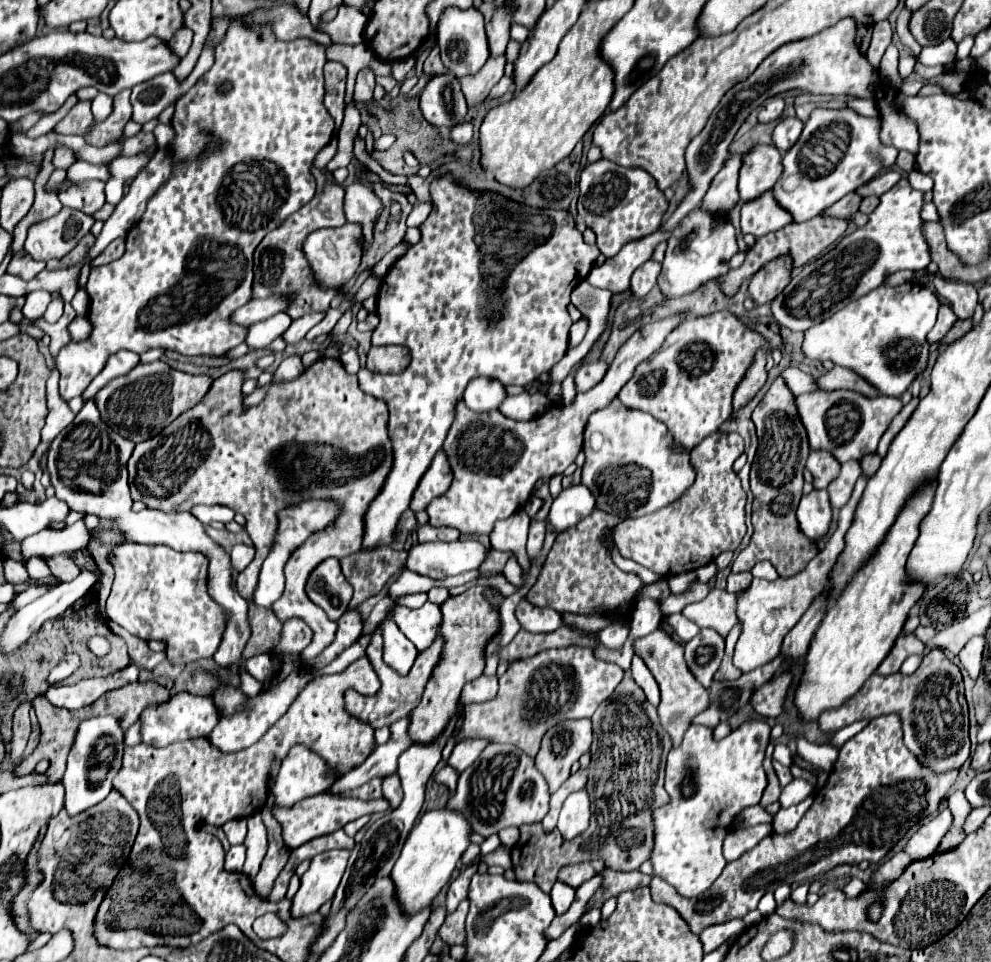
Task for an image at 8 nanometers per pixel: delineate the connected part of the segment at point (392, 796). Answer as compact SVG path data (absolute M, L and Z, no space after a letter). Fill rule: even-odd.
M390 774L390 776L382 778L382 792L384 792L384 798L390 800L392 808L396 808L402 802L402 790L400 790L398 774Z

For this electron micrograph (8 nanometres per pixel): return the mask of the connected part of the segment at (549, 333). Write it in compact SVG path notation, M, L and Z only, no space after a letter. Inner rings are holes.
M450 174L432 182L430 192L434 210L420 226L422 240L394 262L382 278L378 292L380 324L372 334L372 344L376 346L400 344L410 348L412 362L402 374L376 374L366 368L358 372L362 392L374 398L388 398L384 402L388 404L388 432L394 450L392 470L364 516L362 550L392 544L396 522L408 508L424 470L442 448L448 426L452 426L452 418L456 416L456 402L462 400L464 386L468 386L472 378L485 376L504 384L530 386L566 354L568 330L572 326L566 308L570 292L588 276L594 260L600 256L596 244L590 246L584 242L568 212L530 208L492 192L470 192L458 186ZM398 424L408 430L402 440L392 434Z

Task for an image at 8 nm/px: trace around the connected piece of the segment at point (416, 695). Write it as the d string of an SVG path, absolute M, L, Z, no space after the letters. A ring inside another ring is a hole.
M440 630L437 633L436 640L432 642L432 646L424 652L419 652L412 670L402 676L402 674L396 674L396 670L392 670L384 660L382 660L382 636L380 632L376 632L372 636L372 642L370 642L370 660L372 660L372 666L376 668L378 672L378 678L380 678L380 690L378 694L374 696L364 696L364 694L356 694L356 692L346 692L346 712L366 724L370 724L372 728L382 728L382 726L390 726L392 722L396 722L396 718L404 718L404 714L410 714L414 708L416 708L416 702L420 702L420 694L424 694L424 686L428 682L428 678L432 676L432 670L434 666L438 666L440 662L440 654L442 651L442 636Z

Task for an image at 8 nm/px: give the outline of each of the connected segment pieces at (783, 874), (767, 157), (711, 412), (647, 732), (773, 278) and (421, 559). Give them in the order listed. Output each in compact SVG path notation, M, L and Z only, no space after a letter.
M898 714L878 716L840 748L828 782L792 832L762 838L750 852L728 862L712 888L696 898L680 898L676 888L668 886L662 878L650 882L652 898L676 908L696 934L712 924L744 918L778 884L812 882L842 864L860 864L862 860L870 864L882 862L916 822L938 810L956 776L958 770L936 776L922 768L902 742Z
M756 144L744 158L740 168L738 192L740 200L748 202L770 190L782 174L782 156L772 144Z
M728 310L688 318L672 330L664 346L652 358L638 364L618 398L624 406L660 418L672 434L672 448L690 452L706 436L718 432L732 416L732 394L760 346L764 346L764 352L772 350L770 342L760 332L752 330Z
M626 672L614 694L604 700L592 716L594 742L590 762L588 790L592 794L592 818L584 834L564 842L560 830L546 832L540 822L520 826L520 840L512 848L512 868L518 880L532 880L550 892L558 870L568 864L604 858L612 870L636 870L650 858L654 844L652 810L668 802L664 790L664 766L672 740L660 726L656 708L646 700L642 688Z
M774 258L774 262L762 266L760 272L752 276L748 294L756 304L768 304L790 284L792 270L794 270L790 260L792 258Z
M476 540L416 544L410 548L406 568L430 578L448 578L480 568L486 560L486 552L488 550Z

